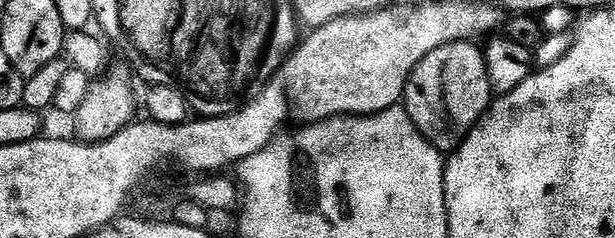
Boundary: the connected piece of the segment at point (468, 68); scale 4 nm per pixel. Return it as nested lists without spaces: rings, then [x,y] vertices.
[[[457,41],[436,47],[412,71],[406,84],[404,108],[412,123],[437,152],[449,155],[461,145],[470,128],[492,104],[486,58],[473,41]]]

